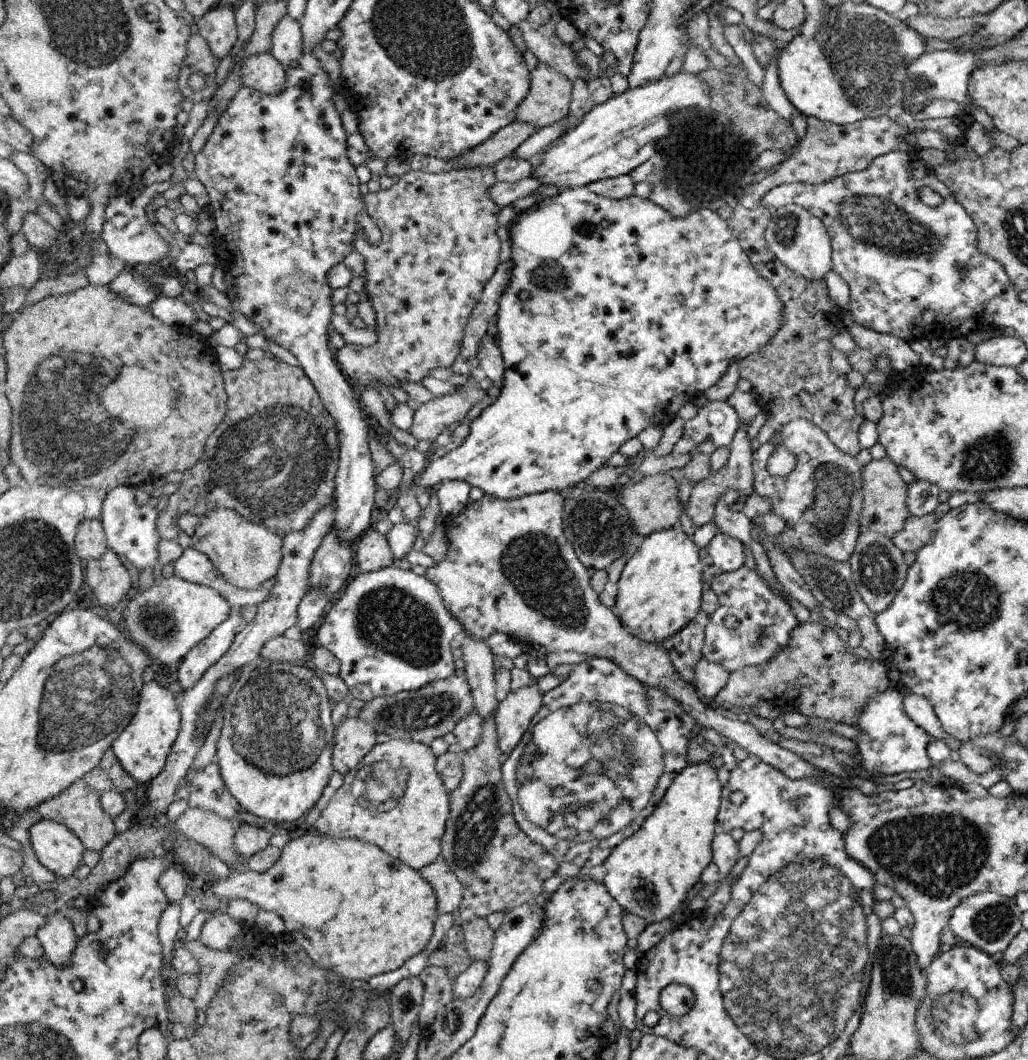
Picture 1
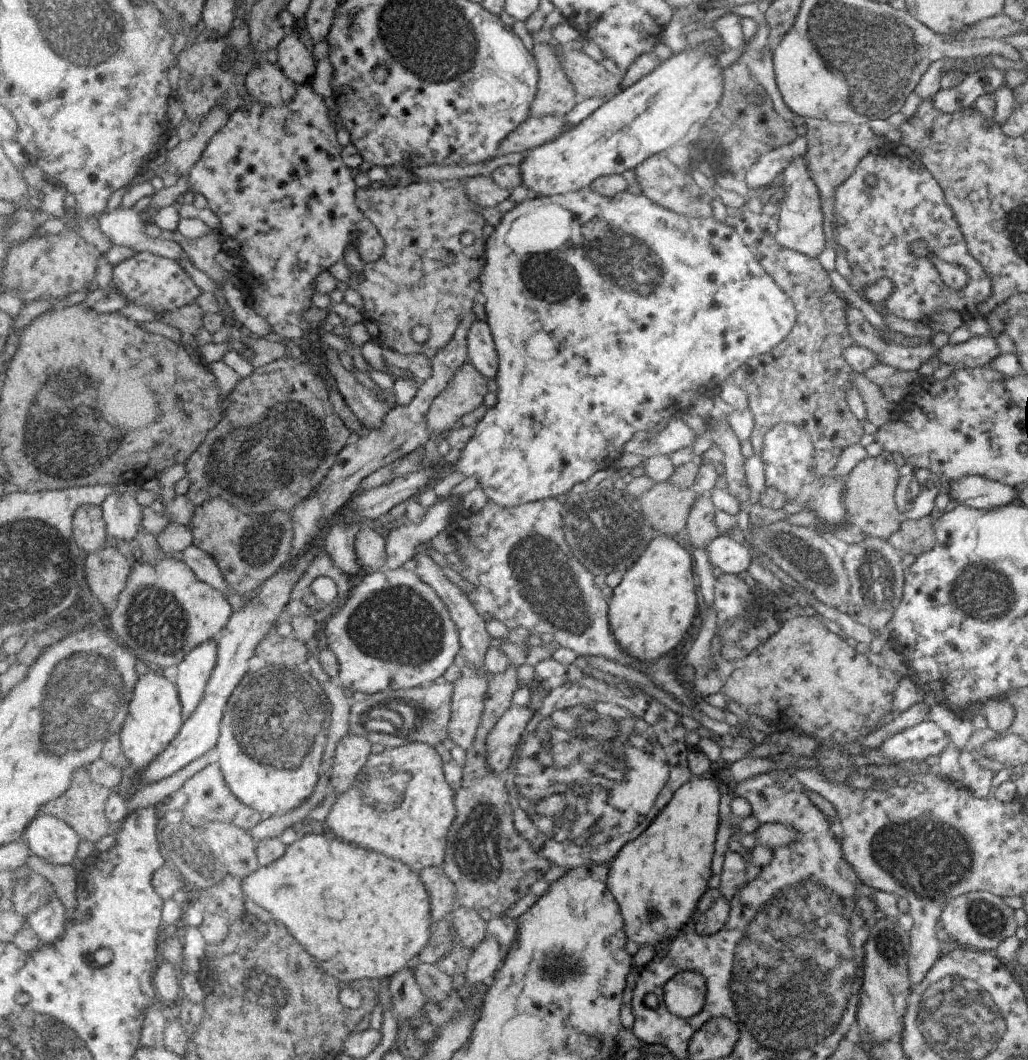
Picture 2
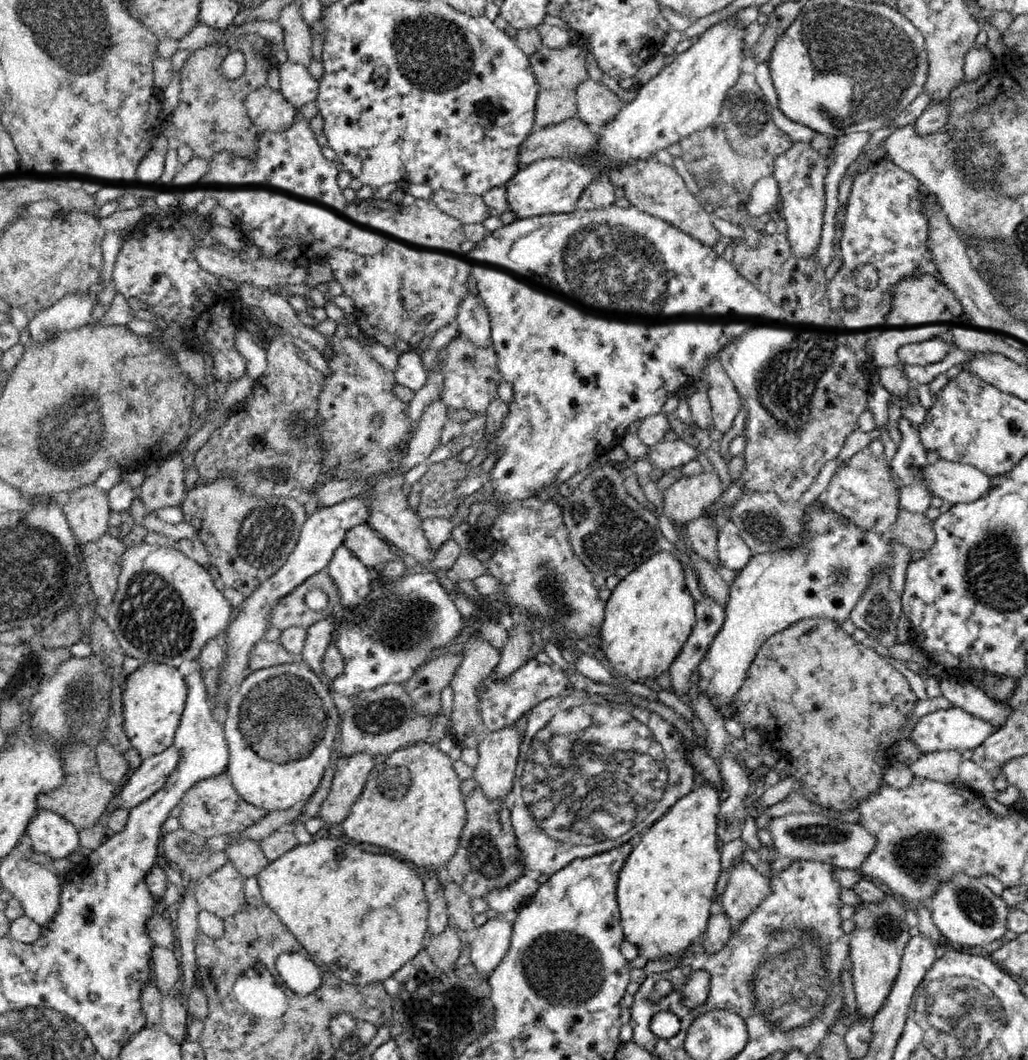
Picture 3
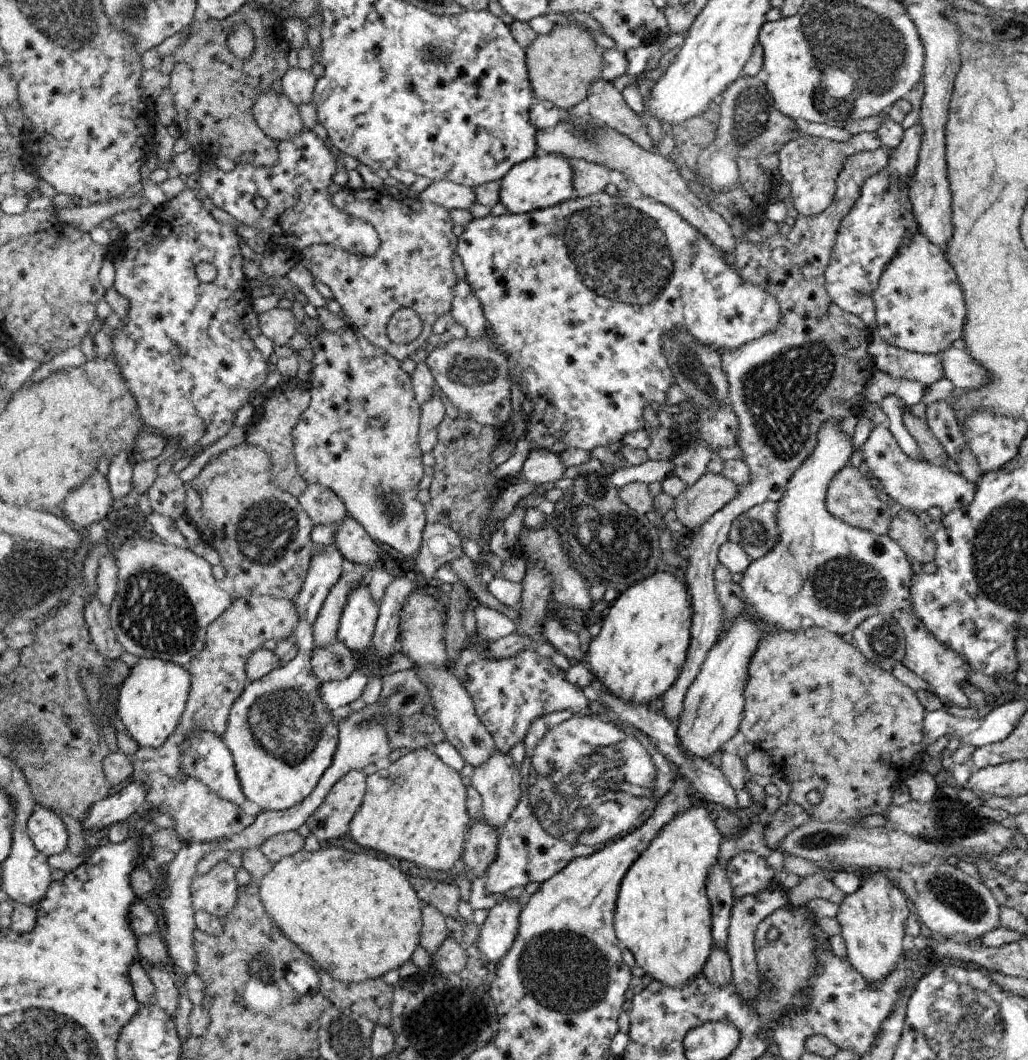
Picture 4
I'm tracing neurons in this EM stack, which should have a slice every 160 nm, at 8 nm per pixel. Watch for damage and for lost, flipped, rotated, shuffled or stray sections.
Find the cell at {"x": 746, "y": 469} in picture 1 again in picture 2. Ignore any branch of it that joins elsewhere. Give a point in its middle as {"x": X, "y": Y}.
{"x": 702, "y": 529}

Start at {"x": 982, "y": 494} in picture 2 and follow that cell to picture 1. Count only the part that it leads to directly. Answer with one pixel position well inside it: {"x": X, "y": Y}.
{"x": 1025, "y": 503}

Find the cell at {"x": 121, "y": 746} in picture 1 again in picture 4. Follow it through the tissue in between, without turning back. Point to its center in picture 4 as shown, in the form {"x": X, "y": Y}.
{"x": 152, "y": 702}

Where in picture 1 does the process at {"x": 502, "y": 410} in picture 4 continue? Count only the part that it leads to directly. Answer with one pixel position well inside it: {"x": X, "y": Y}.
{"x": 431, "y": 419}

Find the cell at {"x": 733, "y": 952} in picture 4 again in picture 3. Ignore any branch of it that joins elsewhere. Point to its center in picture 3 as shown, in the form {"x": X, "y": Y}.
{"x": 747, "y": 890}

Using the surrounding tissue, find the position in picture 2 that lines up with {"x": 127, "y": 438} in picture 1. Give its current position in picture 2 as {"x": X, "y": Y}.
{"x": 127, "y": 438}

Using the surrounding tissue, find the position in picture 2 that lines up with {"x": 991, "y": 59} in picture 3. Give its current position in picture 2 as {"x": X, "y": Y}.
{"x": 992, "y": 52}

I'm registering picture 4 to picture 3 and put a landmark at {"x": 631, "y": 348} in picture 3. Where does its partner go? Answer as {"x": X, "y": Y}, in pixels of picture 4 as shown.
{"x": 627, "y": 368}

